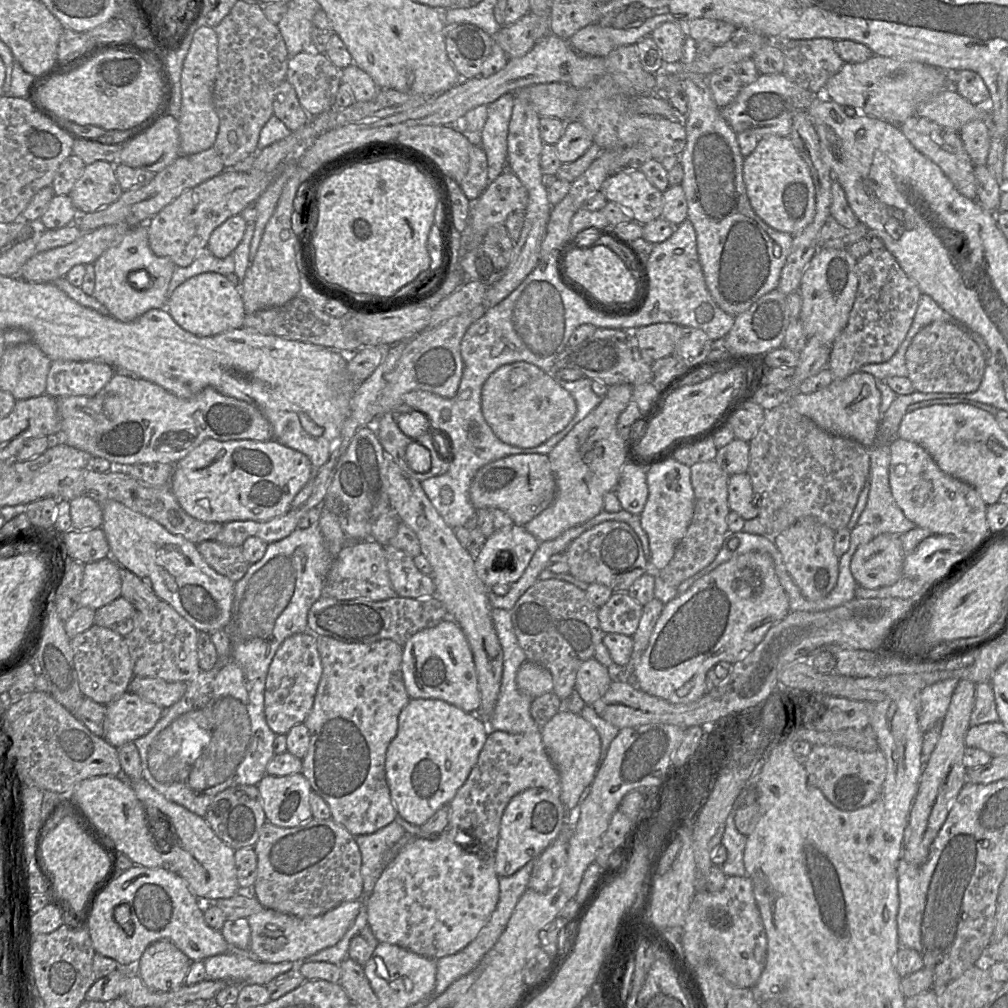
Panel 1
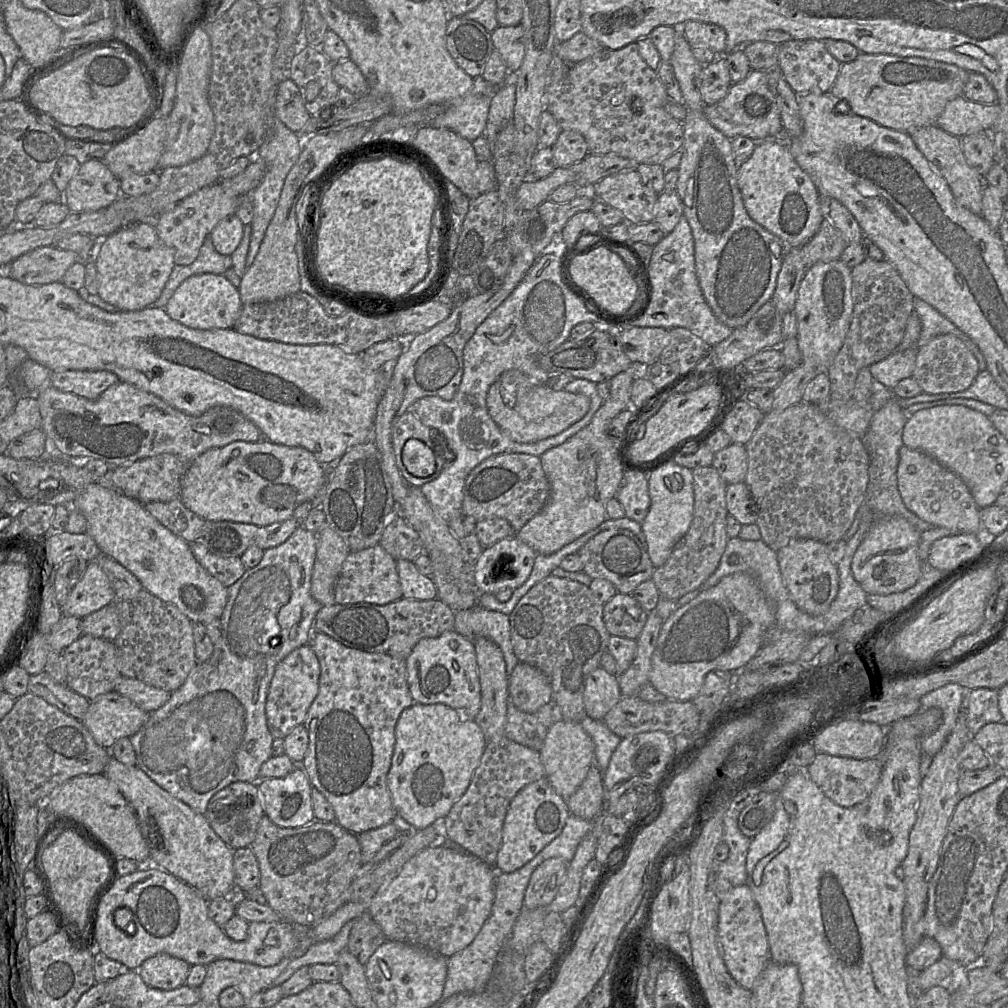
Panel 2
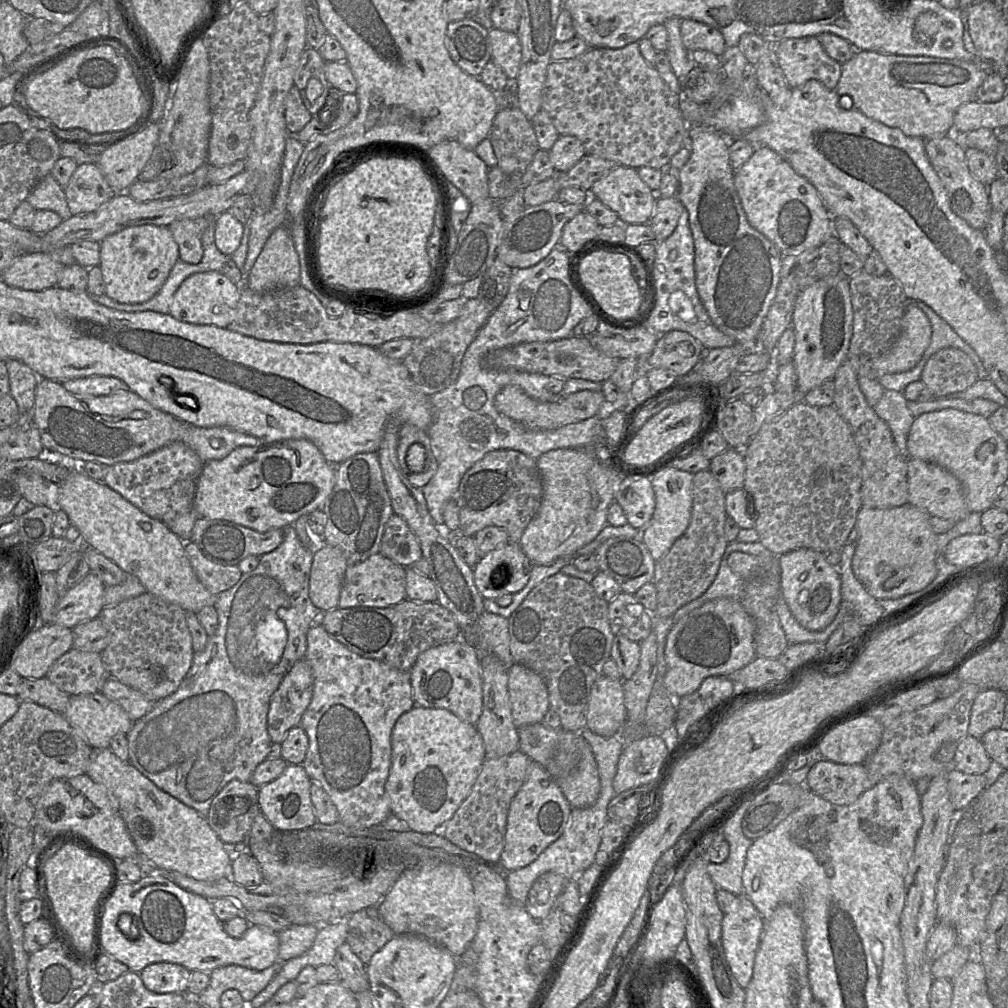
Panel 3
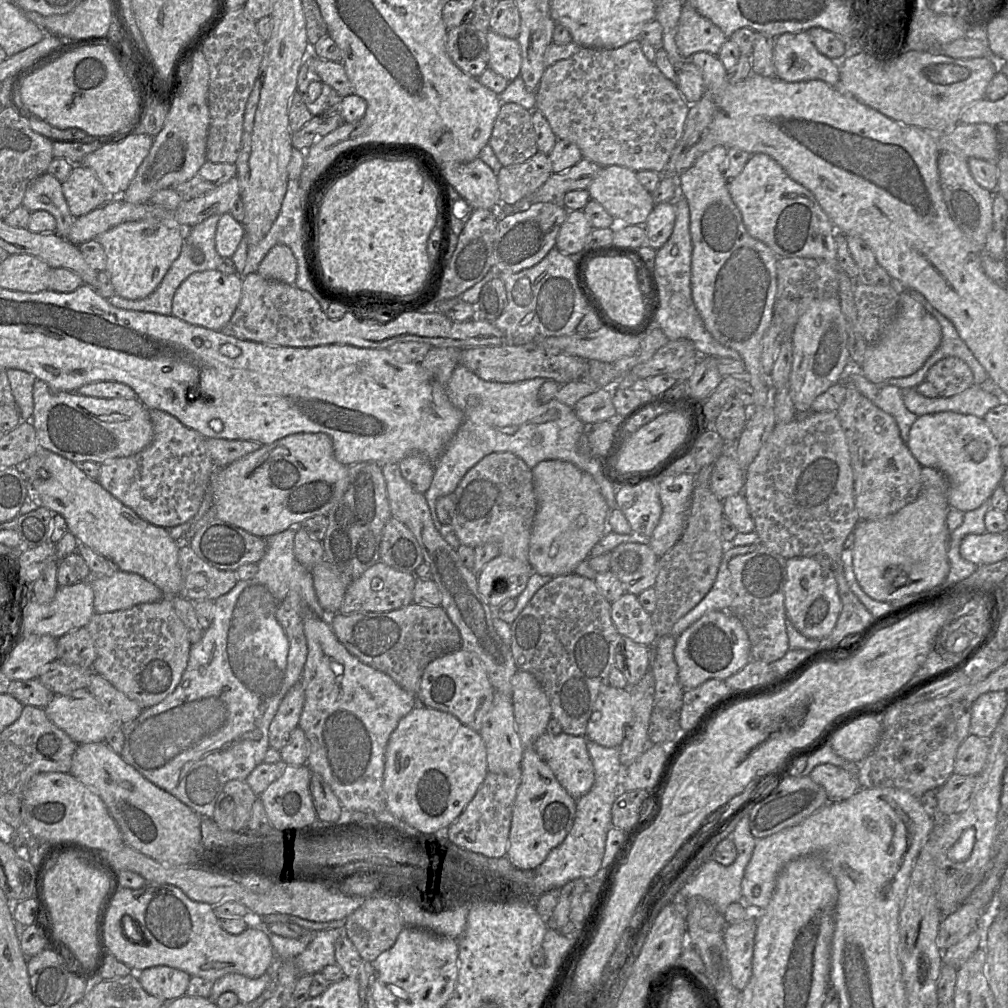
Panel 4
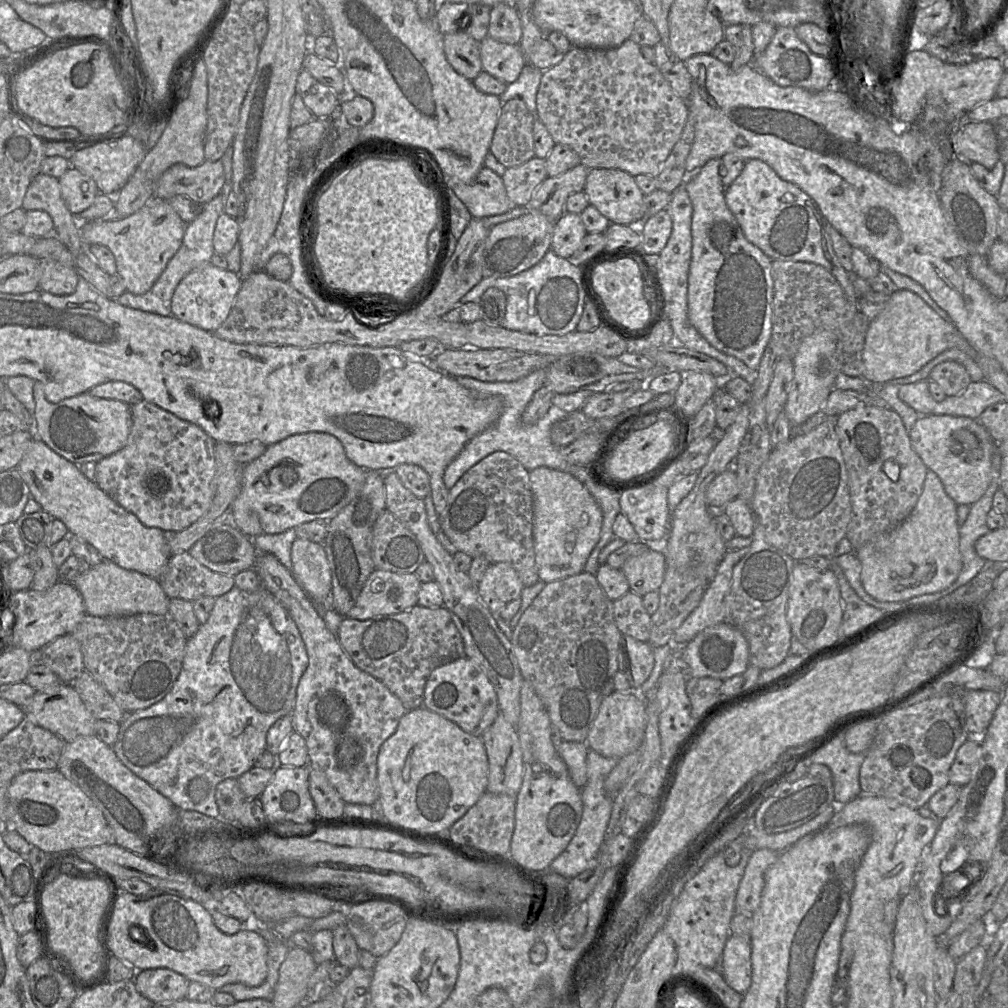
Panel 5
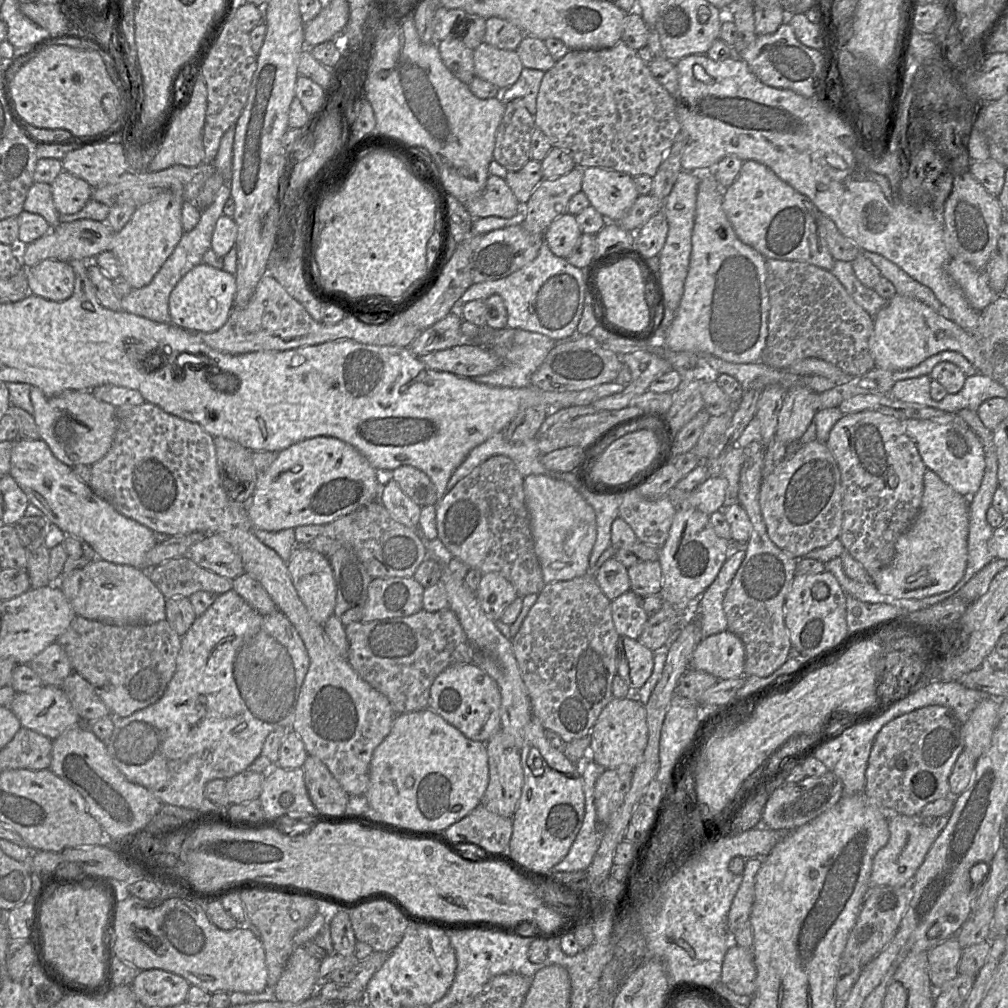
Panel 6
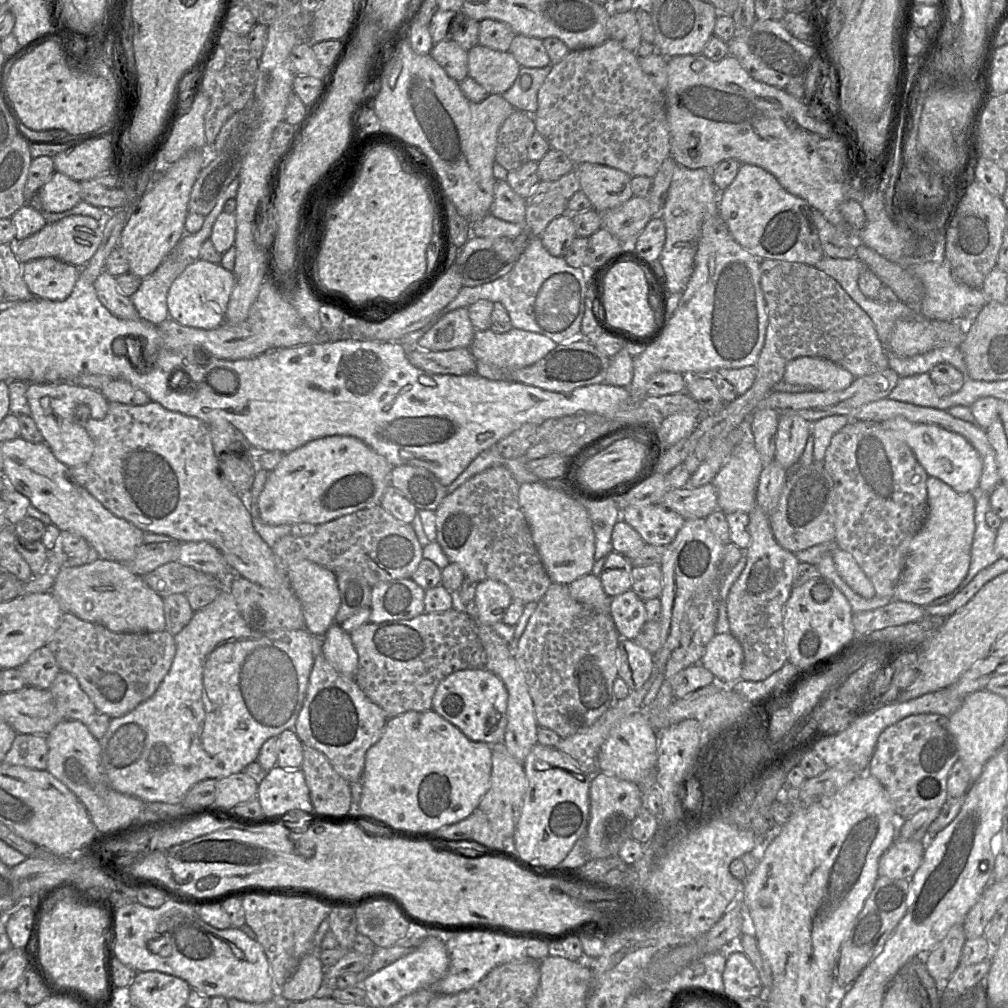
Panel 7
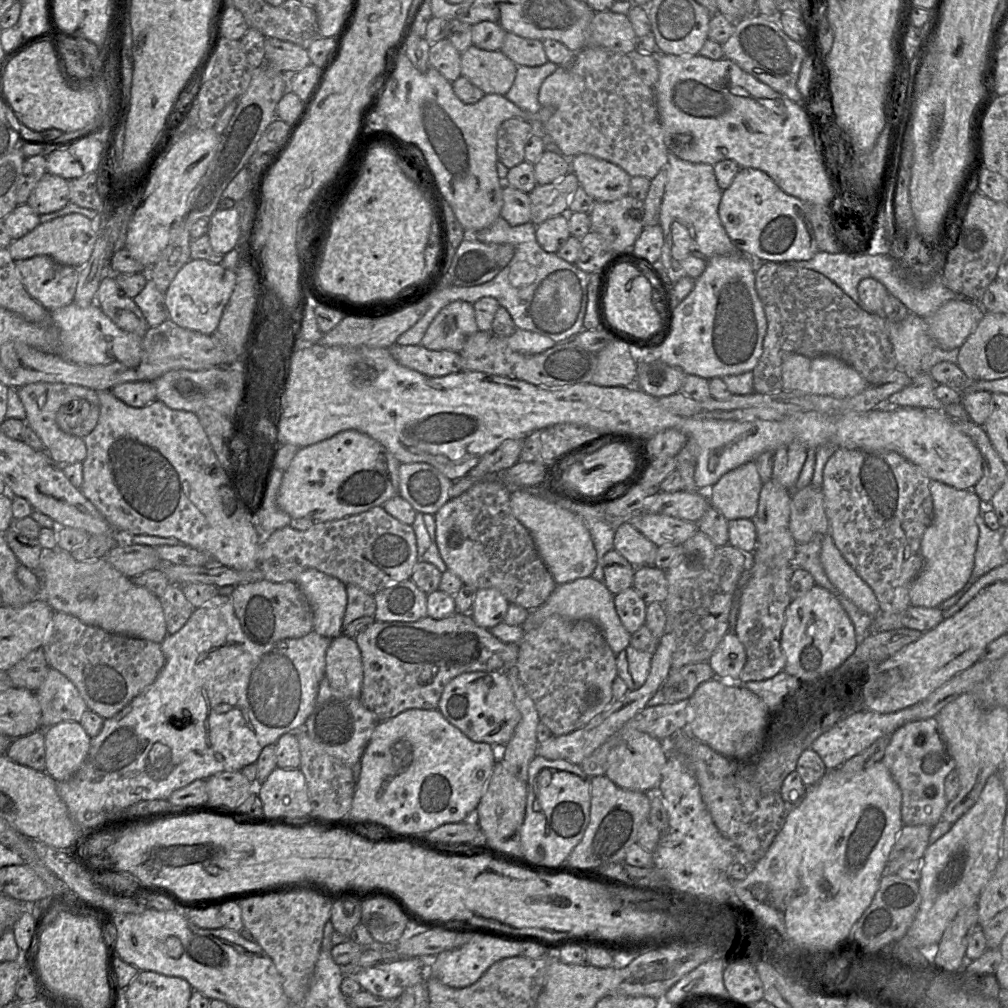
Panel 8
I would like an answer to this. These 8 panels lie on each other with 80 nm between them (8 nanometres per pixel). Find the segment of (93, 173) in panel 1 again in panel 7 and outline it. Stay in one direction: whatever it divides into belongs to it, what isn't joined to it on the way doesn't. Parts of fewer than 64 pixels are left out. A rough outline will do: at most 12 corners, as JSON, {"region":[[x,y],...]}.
{"region":[[55,171],[38,190],[40,211],[81,201],[80,182]]}

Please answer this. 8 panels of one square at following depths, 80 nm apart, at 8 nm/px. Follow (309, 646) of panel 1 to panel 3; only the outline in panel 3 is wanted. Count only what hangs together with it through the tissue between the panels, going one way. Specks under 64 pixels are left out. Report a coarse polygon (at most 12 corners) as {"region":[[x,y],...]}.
{"region":[[304,658],[271,697],[267,731],[281,743],[300,725],[313,689]]}

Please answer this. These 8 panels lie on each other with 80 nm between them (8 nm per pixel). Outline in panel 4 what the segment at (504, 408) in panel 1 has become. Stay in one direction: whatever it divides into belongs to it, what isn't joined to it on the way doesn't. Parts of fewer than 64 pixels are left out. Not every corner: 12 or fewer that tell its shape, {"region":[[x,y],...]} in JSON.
{"region":[[598,388],[573,409],[584,424],[618,417],[612,388]]}

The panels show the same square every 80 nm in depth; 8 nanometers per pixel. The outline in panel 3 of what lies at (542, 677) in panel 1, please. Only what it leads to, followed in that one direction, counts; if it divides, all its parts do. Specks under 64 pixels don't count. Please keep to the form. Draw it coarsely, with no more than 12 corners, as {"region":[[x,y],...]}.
{"region":[[514,664],[508,691],[516,727],[550,709],[544,679]]}

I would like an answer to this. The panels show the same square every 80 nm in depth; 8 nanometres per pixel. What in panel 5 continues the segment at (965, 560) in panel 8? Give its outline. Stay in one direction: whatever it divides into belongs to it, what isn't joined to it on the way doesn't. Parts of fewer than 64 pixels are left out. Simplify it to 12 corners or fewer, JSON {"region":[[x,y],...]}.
{"region":[[928,470],[910,515],[854,549],[865,591],[904,602],[962,569],[956,509]]}

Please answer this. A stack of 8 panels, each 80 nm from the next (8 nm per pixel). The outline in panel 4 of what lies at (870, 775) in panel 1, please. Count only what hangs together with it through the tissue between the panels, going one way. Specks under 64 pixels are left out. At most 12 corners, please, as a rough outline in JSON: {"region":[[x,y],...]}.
{"region":[[832,764],[809,776],[830,801],[846,800],[861,789],[856,775]]}

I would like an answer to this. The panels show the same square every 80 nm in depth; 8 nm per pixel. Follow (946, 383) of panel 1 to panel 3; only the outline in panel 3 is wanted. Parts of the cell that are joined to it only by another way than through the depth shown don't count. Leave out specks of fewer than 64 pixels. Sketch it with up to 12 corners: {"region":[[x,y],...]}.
{"region":[[944,348],[920,380],[935,397],[965,391],[978,380],[971,358]]}

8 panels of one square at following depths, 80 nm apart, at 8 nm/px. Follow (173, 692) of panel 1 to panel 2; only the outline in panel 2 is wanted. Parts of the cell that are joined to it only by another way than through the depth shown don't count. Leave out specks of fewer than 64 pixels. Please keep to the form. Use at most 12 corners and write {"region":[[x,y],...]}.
{"region":[[127,677],[114,691],[147,713],[162,707],[172,693]]}

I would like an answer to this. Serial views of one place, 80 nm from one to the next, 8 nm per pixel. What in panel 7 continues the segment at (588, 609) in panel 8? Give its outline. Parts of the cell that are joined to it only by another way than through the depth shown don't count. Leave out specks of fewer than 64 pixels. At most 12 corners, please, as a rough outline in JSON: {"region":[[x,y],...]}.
{"region":[[587,574],[568,587],[574,600],[611,614],[612,597]]}

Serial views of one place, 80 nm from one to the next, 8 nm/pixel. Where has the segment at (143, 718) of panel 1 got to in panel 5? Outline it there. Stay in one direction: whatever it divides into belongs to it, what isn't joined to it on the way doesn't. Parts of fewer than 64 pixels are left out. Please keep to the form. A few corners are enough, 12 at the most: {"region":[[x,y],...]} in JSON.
{"region":[[72,684],[36,691],[27,719],[65,743],[97,720]]}

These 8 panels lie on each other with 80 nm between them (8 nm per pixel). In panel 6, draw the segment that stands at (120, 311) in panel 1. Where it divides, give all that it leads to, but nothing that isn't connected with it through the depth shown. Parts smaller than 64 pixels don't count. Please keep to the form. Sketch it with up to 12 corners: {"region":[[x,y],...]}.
{"region":[[180,193],[139,205],[118,232],[62,222],[18,244],[23,268],[92,262],[111,251],[132,289],[152,281],[182,238]]}

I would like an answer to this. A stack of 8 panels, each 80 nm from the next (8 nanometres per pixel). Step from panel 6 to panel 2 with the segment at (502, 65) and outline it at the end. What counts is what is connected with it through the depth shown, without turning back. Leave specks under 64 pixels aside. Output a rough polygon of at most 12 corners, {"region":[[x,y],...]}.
{"region":[[498,26],[494,49],[515,74],[525,56],[524,30]]}

